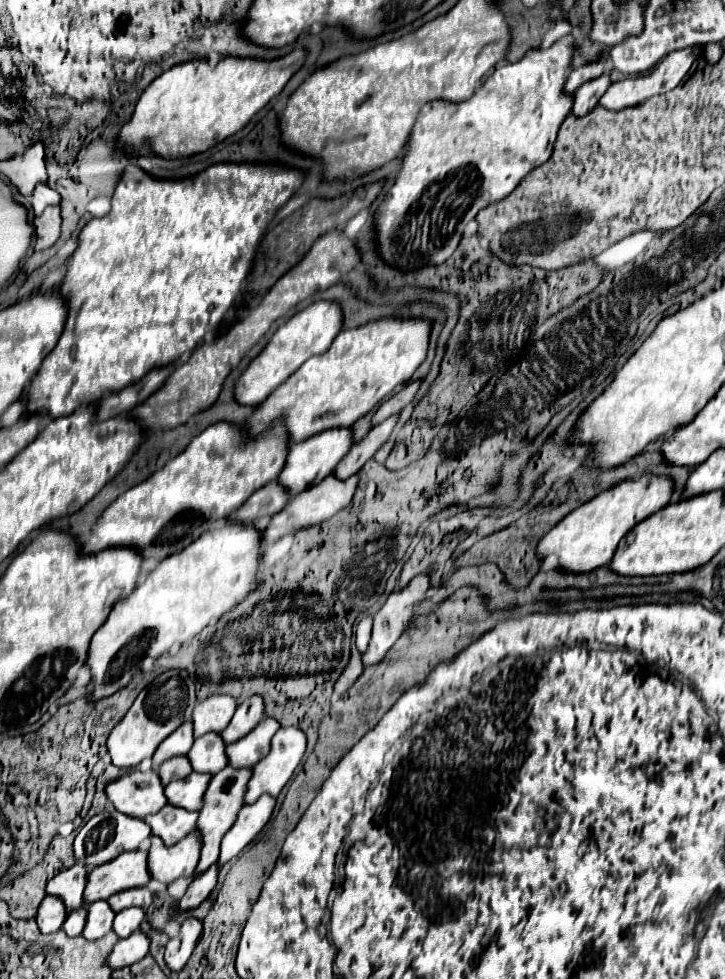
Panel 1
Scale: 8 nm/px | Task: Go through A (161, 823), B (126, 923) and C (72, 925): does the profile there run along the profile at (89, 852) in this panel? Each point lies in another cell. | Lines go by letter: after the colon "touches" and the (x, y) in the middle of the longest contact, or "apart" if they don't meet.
A: touches (149, 826)
B: apart
C: apart

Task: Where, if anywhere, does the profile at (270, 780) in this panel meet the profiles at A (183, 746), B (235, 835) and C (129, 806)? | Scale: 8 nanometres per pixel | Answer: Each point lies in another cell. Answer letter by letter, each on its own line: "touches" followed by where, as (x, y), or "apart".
A: apart
B: touches (261, 796)
C: apart

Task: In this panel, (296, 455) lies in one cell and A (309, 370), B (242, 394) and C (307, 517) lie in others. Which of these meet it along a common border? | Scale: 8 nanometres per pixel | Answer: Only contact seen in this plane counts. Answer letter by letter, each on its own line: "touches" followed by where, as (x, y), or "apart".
A: touches (319, 432)
B: apart
C: touches (312, 484)

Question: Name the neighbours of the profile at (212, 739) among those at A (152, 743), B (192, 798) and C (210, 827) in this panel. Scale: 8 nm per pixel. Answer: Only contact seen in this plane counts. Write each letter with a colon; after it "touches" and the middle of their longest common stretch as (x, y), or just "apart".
A: apart
B: touches (203, 772)
C: touches (219, 770)

